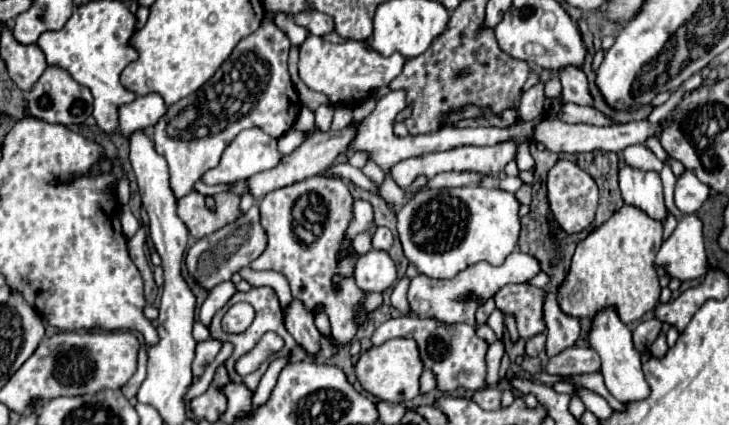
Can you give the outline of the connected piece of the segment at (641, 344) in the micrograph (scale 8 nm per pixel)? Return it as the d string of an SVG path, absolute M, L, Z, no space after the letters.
M649 318L649 320L639 322L635 326L635 330L633 330L633 346L635 346L635 350L639 350L639 352L649 350L651 344L655 342L655 338L661 334L661 328L663 328L663 324L657 318Z

